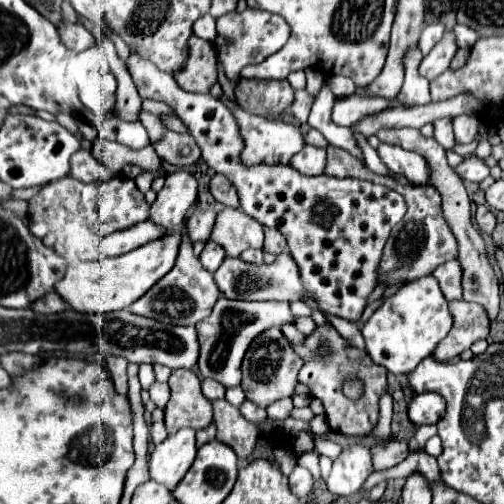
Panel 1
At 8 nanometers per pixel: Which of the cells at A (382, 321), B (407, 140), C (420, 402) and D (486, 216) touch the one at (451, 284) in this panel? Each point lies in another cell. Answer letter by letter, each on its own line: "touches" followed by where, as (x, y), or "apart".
A: touches (440, 287)
B: touches (461, 277)
C: apart
D: apart

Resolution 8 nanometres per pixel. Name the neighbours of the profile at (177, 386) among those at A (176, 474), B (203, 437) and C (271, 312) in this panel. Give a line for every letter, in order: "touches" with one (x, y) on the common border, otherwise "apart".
A: touches (184, 426)
B: touches (204, 427)
C: touches (198, 374)

